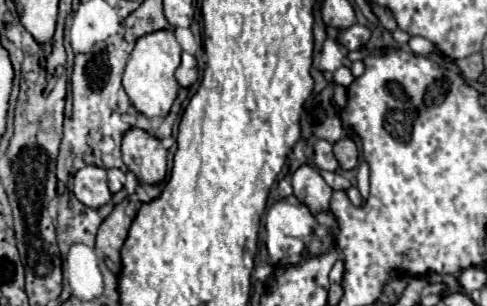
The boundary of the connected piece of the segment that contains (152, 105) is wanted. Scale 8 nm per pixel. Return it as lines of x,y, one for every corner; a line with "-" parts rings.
168,30
152,32
152,34
138,38
138,42
130,54
130,60
126,64
122,86
124,86
124,92
128,94
132,106
146,118
168,116
168,112
178,96
178,90
180,90
180,86
174,78
174,72
180,66
180,54
182,54
182,48
178,46
174,34

